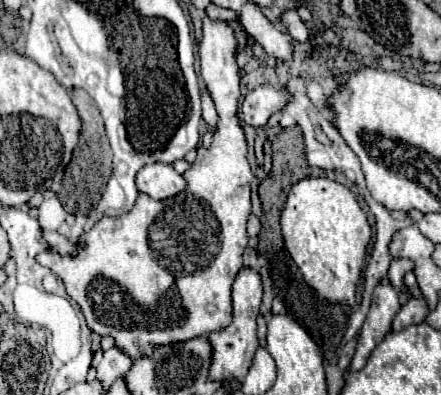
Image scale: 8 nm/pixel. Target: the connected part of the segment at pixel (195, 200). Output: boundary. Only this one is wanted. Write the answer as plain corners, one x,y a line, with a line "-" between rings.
207,16
203,18
203,40
199,44
199,58
201,58
201,76
211,92
211,98
213,98
213,104
215,104
215,110
217,110
217,116
219,116
219,122
215,126
215,132
213,132
213,140
211,140
211,146
209,148
203,148
203,146
197,146
197,158
195,162
191,164
189,170
183,172
183,178
187,182
187,188
173,196
173,198
167,198
167,200
153,200
151,196
147,194
139,194
133,208
121,216
103,216
89,232
83,232
75,244
77,244
77,252
73,256
63,256
55,250
43,250
41,254
37,254
37,262
49,270
53,270
61,280
63,280
63,286
65,286
65,292
79,304
89,328
99,334
99,336
113,336
115,338
115,346
121,348
121,352
125,352
131,360
135,358
141,358
141,356
151,356
151,348
155,346
165,346
165,344
177,344
177,342
185,342
185,340
191,340
191,338
197,338
197,336
205,336
209,332
217,332
221,328
225,328
229,322
231,322
231,284
233,280
237,278
239,270
243,268
243,262
241,262
241,256
243,256
243,250
247,248
247,218
251,214
251,200
249,200
249,184
253,180
253,172
251,172
251,164
247,160
247,140
245,140
245,132
241,128
241,122
237,118
237,108
239,108
239,68
237,68
237,62
235,62
235,48
237,48
237,40
235,40
235,32
233,28
229,28
227,22
219,20
219,22
213,22
209,20

